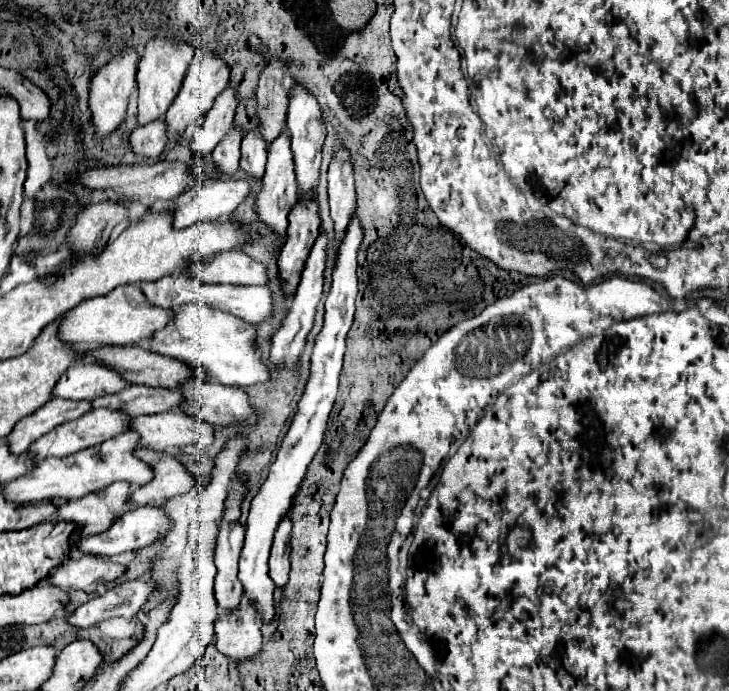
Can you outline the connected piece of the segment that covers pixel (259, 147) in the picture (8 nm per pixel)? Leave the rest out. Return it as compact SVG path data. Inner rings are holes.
M258 130L246 132L246 136L242 140L240 168L254 178L262 178L264 166L266 166L266 156L268 156L268 144L266 144L266 140L262 140L262 136L258 136Z

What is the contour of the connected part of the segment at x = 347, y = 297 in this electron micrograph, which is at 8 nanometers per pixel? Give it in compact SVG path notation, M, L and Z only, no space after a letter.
M358 214L350 218L350 224L346 226L346 236L342 238L342 244L338 248L336 256L336 266L334 266L334 282L326 300L326 316L324 316L324 328L316 338L316 346L312 352L312 368L310 368L310 380L306 384L306 392L300 398L298 412L290 424L290 430L282 442L282 448L278 452L276 462L270 466L270 474L266 482L262 484L260 492L254 496L250 504L250 514L246 522L246 542L242 548L240 556L240 582L244 586L244 594L260 610L260 620L262 624L270 624L274 620L274 582L268 576L268 554L272 546L274 532L278 524L282 522L282 516L288 514L292 506L292 498L296 496L300 482L306 474L306 466L318 452L322 444L322 436L326 430L326 420L332 410L334 398L336 398L336 388L338 388L338 376L342 368L342 356L344 356L344 340L346 334L352 326L354 318L354 300L358 294L358 276L356 276L356 256L358 248L364 240L362 224L358 220Z

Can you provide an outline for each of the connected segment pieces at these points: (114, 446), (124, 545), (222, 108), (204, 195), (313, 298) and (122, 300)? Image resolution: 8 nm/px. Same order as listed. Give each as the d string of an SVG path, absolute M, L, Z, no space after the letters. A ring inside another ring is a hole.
M128 430L94 448L84 448L82 452L74 452L74 456L46 458L38 462L36 468L26 476L20 476L18 480L12 480L10 484L6 484L4 496L10 502L26 504L26 502L50 500L56 496L76 500L78 496L86 496L86 492L98 492L98 488L106 488L108 484L114 484L118 480L128 480L134 486L144 486L154 478L154 472L150 472L150 466L146 462L134 456L138 448L140 448L138 434Z
M132 504L126 514L122 514L106 532L96 534L96 536L86 536L80 538L76 544L76 552L88 552L88 554L98 554L98 556L112 556L112 554L122 554L130 550L140 550L144 546L150 546L172 530L174 520L164 512L162 506L136 506Z
M234 86L224 88L214 100L214 106L210 108L210 112L206 112L202 126L194 132L192 150L198 158L204 158L206 154L210 154L214 146L226 136L226 132L234 122L236 106L238 106L236 88Z
M210 180L196 182L190 190L174 202L174 226L186 228L204 220L218 220L230 216L248 196L252 184L248 180Z
M320 230L318 240L314 242L314 246L312 246L312 250L310 250L310 256L308 256L308 260L306 260L306 264L304 264L304 272L302 272L300 284L298 284L298 288L296 288L292 308L290 308L288 316L284 318L284 324L282 324L282 328L278 330L278 334L272 338L270 360L276 362L276 364L288 364L288 366L294 366L296 358L298 358L298 356L302 354L302 350L304 350L306 336L308 336L308 332L312 330L314 314L316 314L316 306L318 306L320 296L322 296L326 256L328 256L328 234L326 234L324 230Z
M134 284L118 286L110 294L96 296L90 300L84 300L74 310L66 312L60 324L60 340L66 340L68 344L80 346L80 344L106 344L106 346L134 346L140 340L146 340L152 336L152 332L158 332L158 328L164 328L174 320L174 310L170 308L158 308L142 296L142 290Z

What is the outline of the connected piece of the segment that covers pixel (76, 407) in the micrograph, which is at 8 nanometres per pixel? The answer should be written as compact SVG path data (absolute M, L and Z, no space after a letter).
M50 400L46 406L42 406L32 416L20 420L12 434L8 436L10 452L20 454L30 448L34 440L56 428L58 424L64 424L68 420L78 420L86 412L90 412L90 400Z

